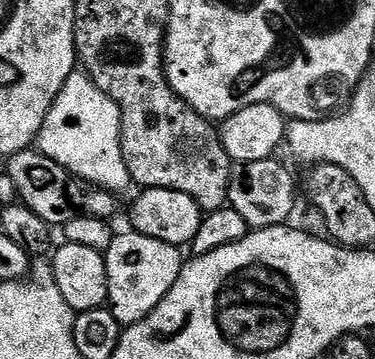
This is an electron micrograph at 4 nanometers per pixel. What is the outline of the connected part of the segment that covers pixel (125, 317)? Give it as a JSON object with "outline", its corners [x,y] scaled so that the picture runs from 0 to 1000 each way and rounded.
{"outline":[[[363,643],[315,646],[275,699],[285,755],[285,858],[325,911],[371,900],[467,799],[488,735],[485,696]]]}

